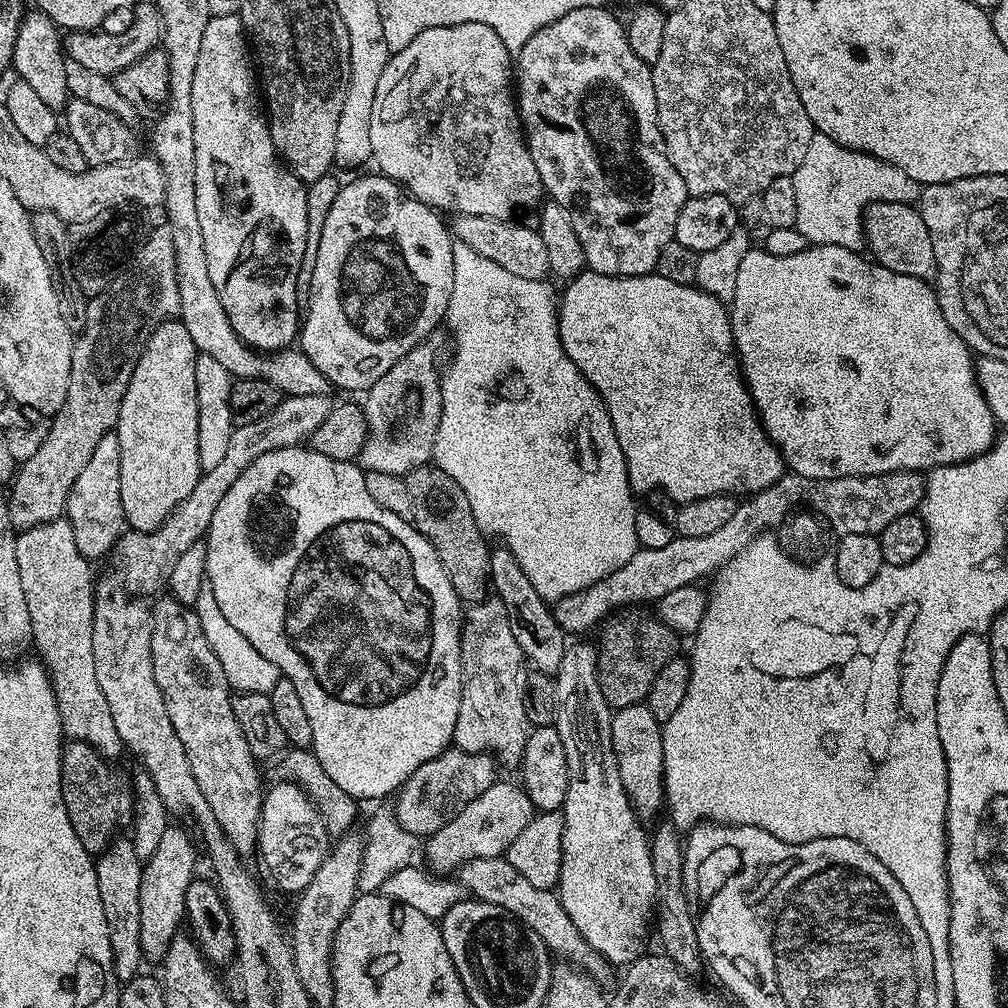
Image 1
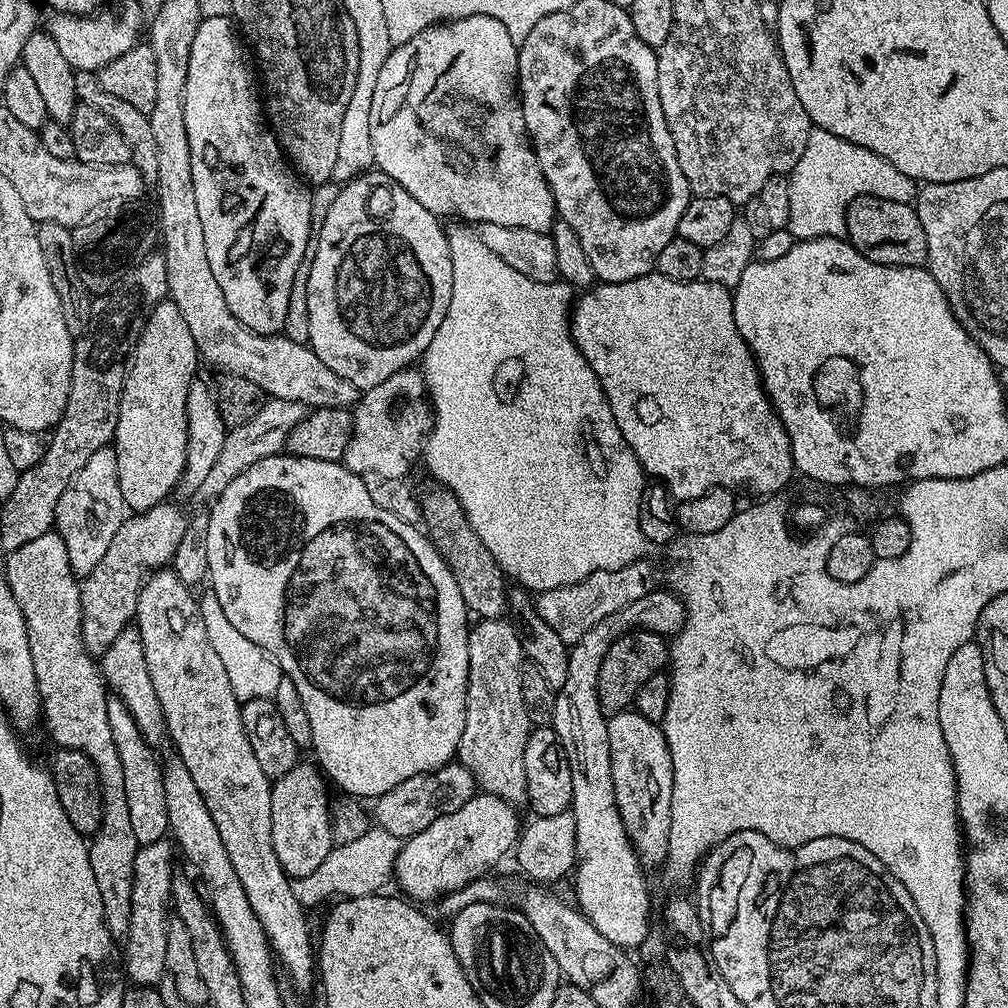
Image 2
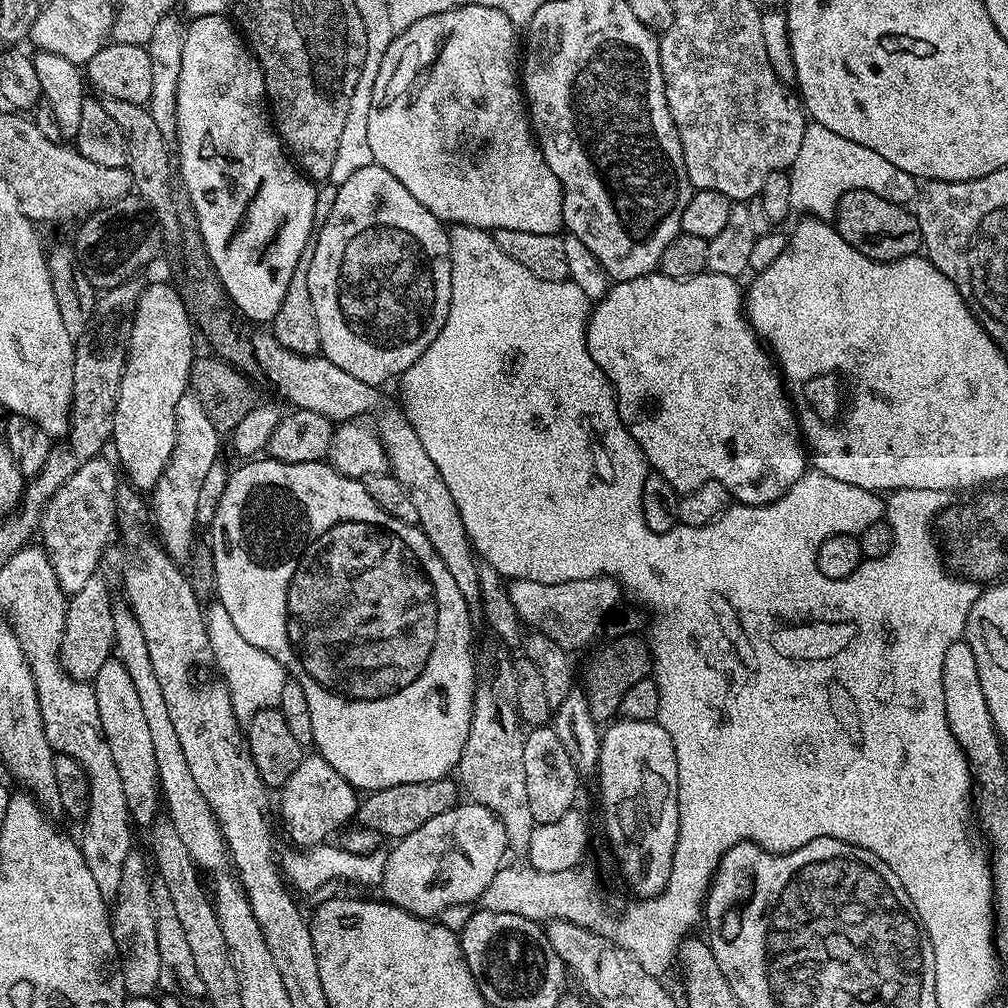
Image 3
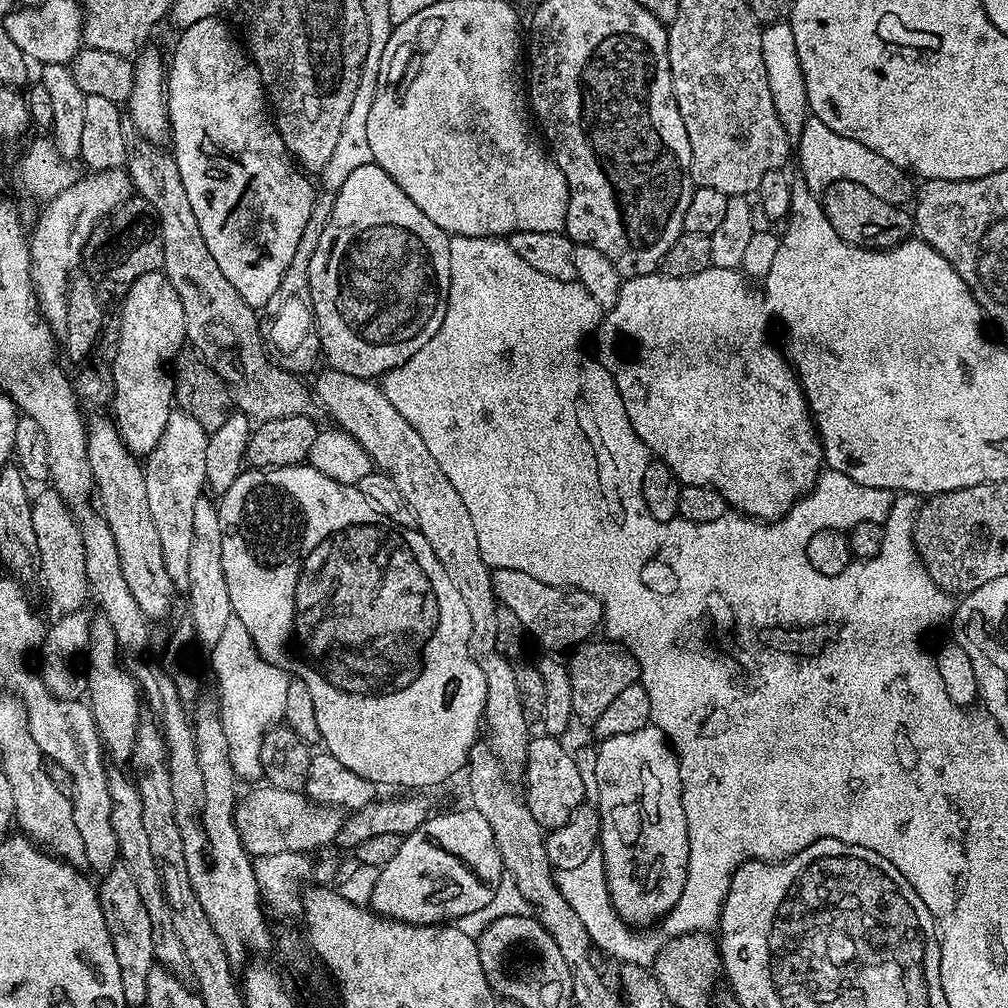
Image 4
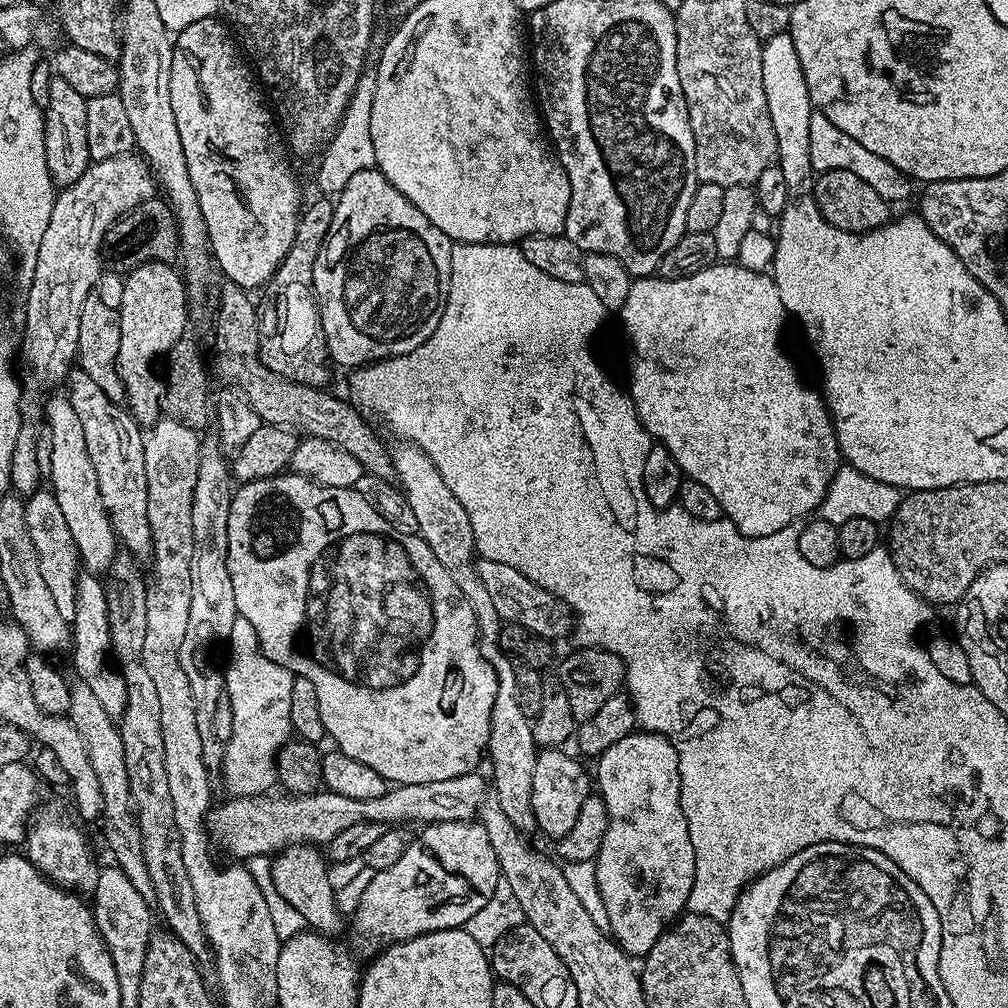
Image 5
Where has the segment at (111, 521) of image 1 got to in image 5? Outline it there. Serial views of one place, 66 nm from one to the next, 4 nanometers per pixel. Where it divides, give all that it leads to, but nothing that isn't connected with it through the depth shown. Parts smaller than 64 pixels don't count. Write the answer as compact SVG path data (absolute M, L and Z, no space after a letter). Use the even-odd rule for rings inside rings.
M37 490L24 500L26 510L26 530L34 541L34 550L38 550L38 566L42 566L42 579L58 605L62 618L72 621L76 605L76 578L82 571L80 556L76 553L74 538L70 538L70 526L66 526L66 517L58 506L55 496L48 490Z

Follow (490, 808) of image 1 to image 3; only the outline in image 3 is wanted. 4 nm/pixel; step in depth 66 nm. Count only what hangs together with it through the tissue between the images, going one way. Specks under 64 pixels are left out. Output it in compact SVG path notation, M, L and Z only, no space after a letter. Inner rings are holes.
M471 802L457 803L455 808L446 810L446 814L430 818L426 826L414 830L414 834L397 839L395 844L396 849L387 853L385 862L383 899L410 914L425 918L439 917L448 907L479 901L493 881L494 874L498 874L498 870L505 863L504 852L509 851L506 830L500 819L486 806Z

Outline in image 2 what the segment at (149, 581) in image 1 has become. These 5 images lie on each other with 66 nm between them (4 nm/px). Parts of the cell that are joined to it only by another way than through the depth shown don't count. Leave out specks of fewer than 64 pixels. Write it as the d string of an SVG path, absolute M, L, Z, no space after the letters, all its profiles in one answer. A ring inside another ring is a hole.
M265 399L264 405L258 414L254 414L254 418L250 418L250 422L242 422L242 426L234 426L225 431L218 462L214 462L210 474L206 474L206 482L202 482L199 495L205 496L208 502L215 502L222 490L226 490L226 486L230 486L230 482L234 482L234 478L238 478L238 474L242 474L251 464L262 462L262 458L281 455L290 438L290 430L294 430L294 426L298 426L305 415L304 405L298 402ZM165 502L146 512L129 515L122 526L118 526L118 534L114 534L106 554L98 566L83 577L80 586L80 633L84 639L84 649L91 656L103 656L110 642L114 642L120 631L133 623L140 587L153 570L171 565L174 550L178 550L178 542L182 542L182 534L186 534L189 517L189 513L184 513L178 505Z

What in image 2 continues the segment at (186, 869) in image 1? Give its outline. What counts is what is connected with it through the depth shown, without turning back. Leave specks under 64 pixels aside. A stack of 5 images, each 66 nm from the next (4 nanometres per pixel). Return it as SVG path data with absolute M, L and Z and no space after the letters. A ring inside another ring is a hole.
M165 838L153 844L143 845L142 851L134 858L134 878L130 894L130 926L127 936L122 940L122 971L129 981L136 986L156 986L164 979L166 966L166 930L170 919L170 897L172 894L173 873L168 872L168 864L160 856L174 852L171 839Z

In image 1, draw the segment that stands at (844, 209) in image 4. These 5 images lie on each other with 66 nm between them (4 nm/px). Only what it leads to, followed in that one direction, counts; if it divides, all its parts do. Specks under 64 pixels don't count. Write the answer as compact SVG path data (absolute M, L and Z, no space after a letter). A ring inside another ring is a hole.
M876 200L868 205L864 210L864 243L876 263L898 274L910 274L910 278L935 281L934 242L930 242L930 230L926 230L926 222L922 222L919 211L912 204Z

